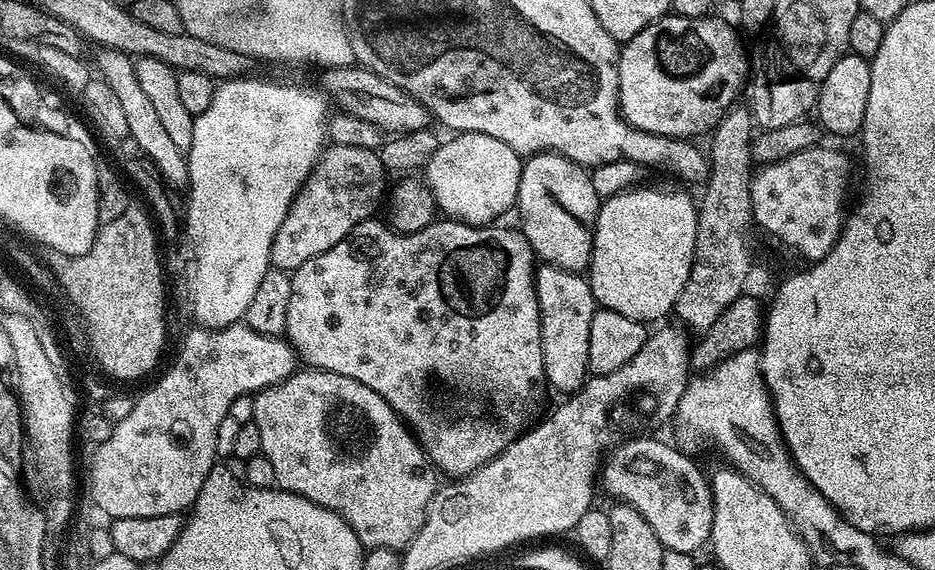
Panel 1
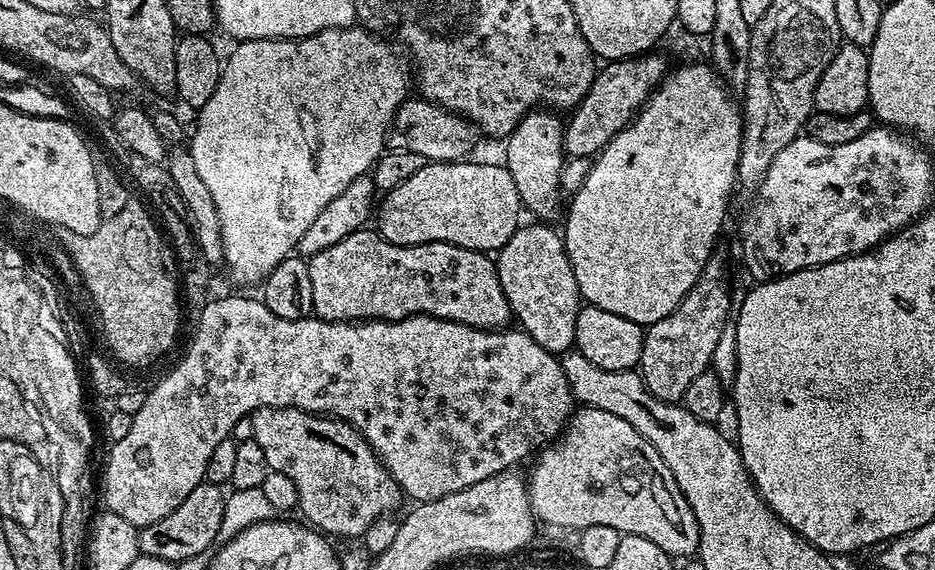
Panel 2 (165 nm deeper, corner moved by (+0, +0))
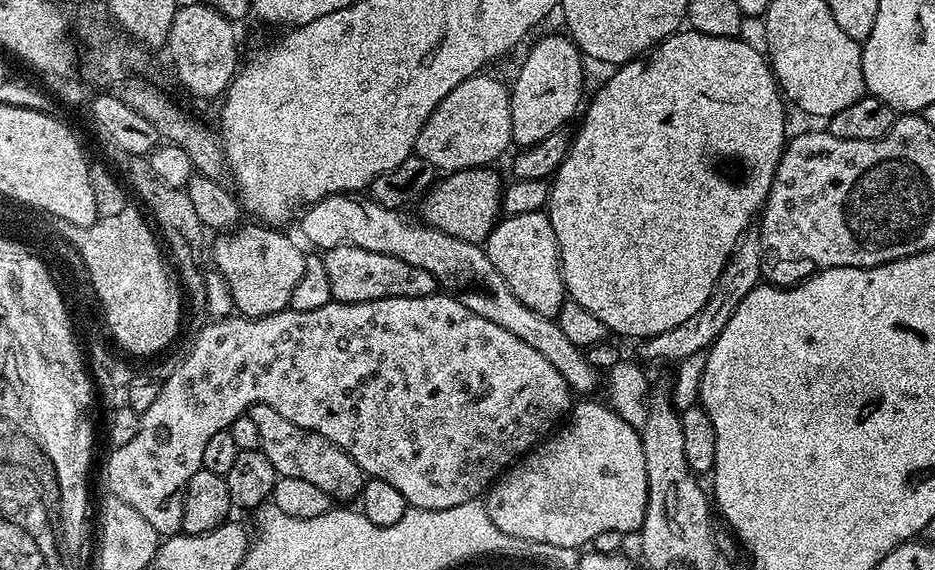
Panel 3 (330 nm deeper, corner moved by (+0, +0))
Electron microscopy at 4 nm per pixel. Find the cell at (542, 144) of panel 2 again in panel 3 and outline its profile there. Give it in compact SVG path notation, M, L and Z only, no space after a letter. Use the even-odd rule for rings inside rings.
M564 34L542 37L525 54L524 61L520 64L520 73L517 74L516 81L511 81L510 84L513 145L528 148L542 142L542 138L565 127L564 123L575 114L576 107L578 112L585 99L583 63L585 61L580 49Z

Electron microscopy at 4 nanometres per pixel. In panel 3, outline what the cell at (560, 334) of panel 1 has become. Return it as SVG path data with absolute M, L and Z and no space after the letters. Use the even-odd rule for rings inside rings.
M547 211L505 215L489 234L486 251L490 262L494 262L494 270L506 278L506 286L514 290L514 298L522 306L530 306L534 314L543 316L554 318L559 314L566 299L564 275L560 269L558 238L554 226L550 226Z

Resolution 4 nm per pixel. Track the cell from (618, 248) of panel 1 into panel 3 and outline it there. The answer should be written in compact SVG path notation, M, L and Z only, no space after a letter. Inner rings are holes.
M681 30L666 37L651 52L619 65L613 71L616 73L597 90L596 97L587 101L588 109L587 104L583 109L584 121L580 129L574 132L566 158L551 181L546 211L550 226L554 226L554 234L558 238L565 293L578 302L578 306L586 306L586 310L590 310L598 322L607 326L609 333L647 338L674 330L674 326L693 323L702 306L706 306L736 244L753 227L758 213L767 202L789 132L784 125L786 101L776 83L776 73L772 71L771 63L761 52L754 45L747 44L744 38Z

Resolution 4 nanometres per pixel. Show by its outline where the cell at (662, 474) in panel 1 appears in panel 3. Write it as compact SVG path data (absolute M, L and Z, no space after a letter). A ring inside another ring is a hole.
M592 398L581 400L584 400L581 404L571 405L566 419L550 437L511 465L488 490L484 500L488 517L503 533L580 550L606 530L634 532L644 525L648 482L646 454L642 454L639 431L613 412L607 403L595 404Z

